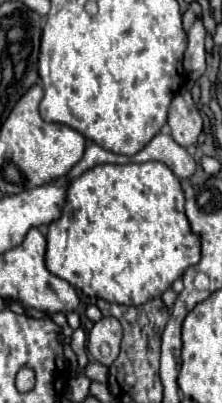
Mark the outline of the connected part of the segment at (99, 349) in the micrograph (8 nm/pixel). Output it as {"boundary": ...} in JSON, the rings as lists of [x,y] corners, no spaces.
{"boundary":[[[115,317],[99,319],[87,337],[87,349],[93,359],[105,367],[109,367],[119,355],[121,345],[121,325]]]}

